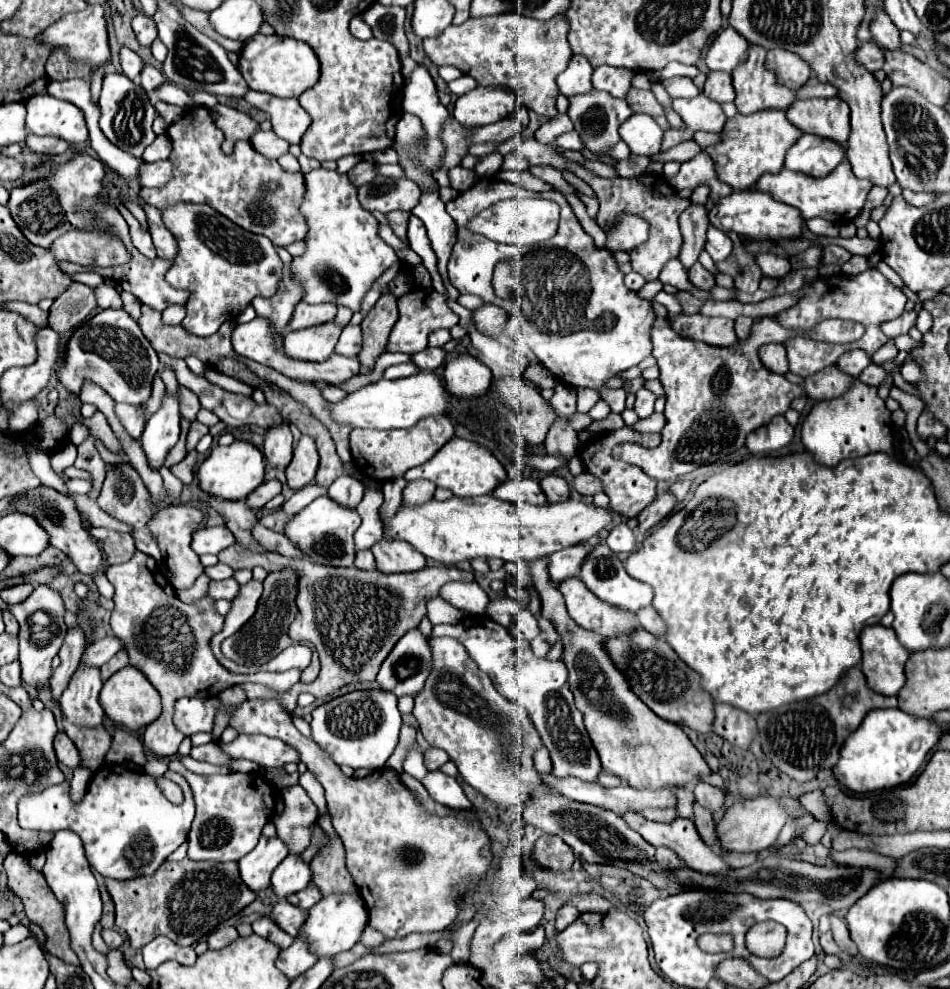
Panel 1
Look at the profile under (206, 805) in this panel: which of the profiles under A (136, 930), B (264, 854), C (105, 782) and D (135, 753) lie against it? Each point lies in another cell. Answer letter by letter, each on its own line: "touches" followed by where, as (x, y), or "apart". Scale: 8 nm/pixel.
A: touches (211, 860)
B: touches (249, 850)
C: touches (192, 796)
D: apart

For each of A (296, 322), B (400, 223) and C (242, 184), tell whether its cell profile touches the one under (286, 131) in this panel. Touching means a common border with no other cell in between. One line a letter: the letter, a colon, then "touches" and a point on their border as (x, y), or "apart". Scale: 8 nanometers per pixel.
A: apart
B: apart
C: apart

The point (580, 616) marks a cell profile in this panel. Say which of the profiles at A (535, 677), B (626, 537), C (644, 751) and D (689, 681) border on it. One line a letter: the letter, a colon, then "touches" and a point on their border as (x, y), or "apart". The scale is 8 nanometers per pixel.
A: apart
B: apart
C: touches (572, 618)
D: touches (623, 637)

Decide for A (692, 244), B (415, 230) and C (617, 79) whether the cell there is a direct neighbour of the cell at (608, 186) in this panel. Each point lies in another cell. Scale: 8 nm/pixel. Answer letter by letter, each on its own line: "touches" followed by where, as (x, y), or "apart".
A: touches (680, 229)
B: apart
C: apart

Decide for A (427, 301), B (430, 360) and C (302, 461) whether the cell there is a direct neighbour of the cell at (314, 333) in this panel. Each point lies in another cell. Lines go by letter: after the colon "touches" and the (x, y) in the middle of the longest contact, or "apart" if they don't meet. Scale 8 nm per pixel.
A: apart
B: apart
C: apart

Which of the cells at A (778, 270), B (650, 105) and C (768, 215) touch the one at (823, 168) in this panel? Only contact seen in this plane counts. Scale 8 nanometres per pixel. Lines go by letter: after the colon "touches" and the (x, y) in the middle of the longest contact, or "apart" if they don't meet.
A: apart
B: apart
C: apart

